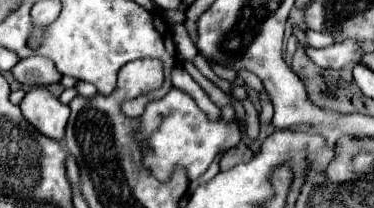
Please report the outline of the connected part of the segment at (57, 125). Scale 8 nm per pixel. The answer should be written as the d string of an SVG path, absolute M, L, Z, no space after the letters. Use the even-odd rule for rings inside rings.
M31 88L21 100L23 116L49 138L61 140L65 134L65 124L69 118L69 106L61 104L47 88Z

